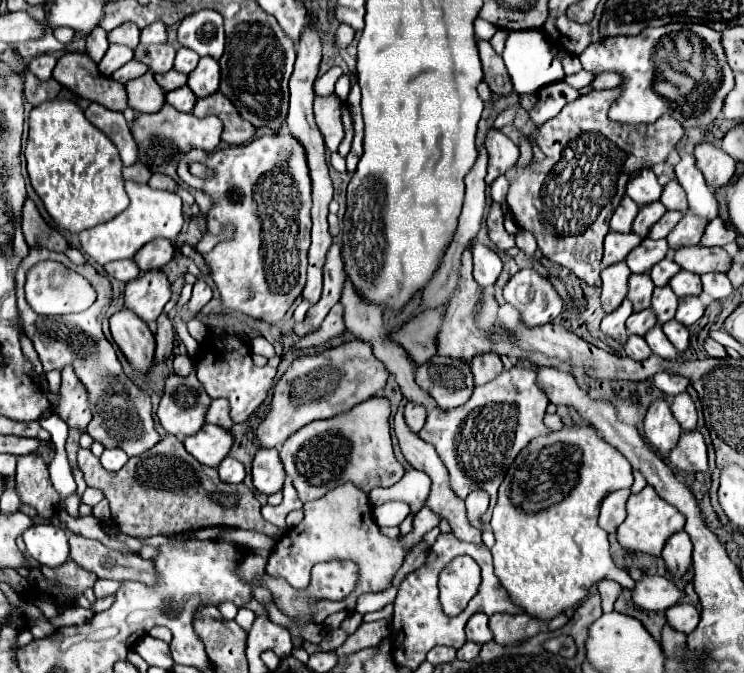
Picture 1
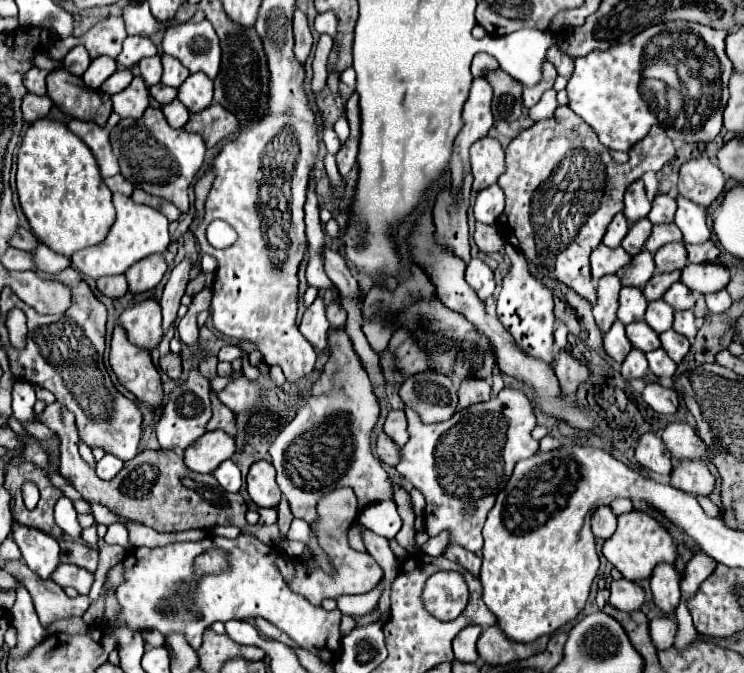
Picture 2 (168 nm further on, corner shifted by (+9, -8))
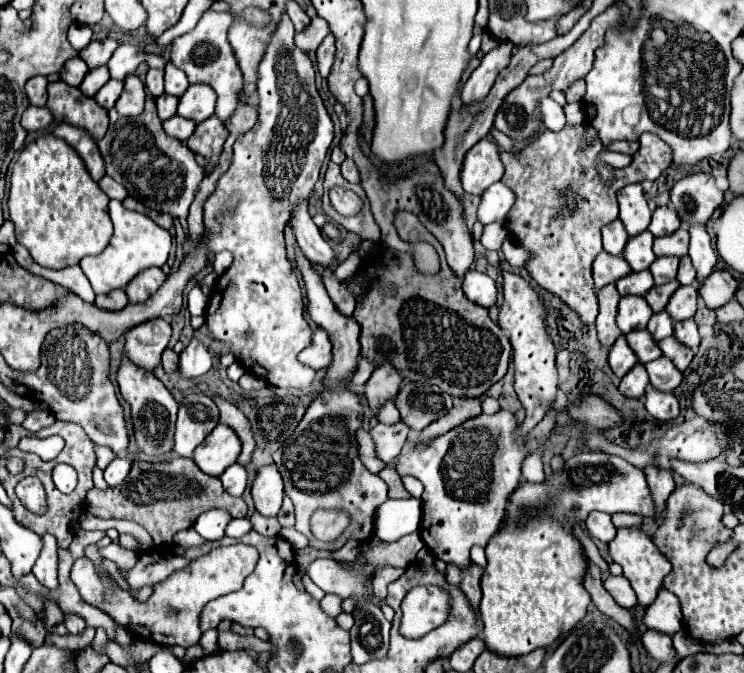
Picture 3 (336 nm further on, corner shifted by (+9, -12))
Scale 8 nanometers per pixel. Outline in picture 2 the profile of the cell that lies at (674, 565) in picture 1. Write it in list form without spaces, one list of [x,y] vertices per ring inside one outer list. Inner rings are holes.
[[[660,562],[654,568],[650,586],[652,586],[654,602],[662,612],[672,612],[678,606],[680,580],[682,580],[682,574],[670,562]]]

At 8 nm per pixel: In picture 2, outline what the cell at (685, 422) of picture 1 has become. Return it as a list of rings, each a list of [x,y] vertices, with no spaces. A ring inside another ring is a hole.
[[[688,422],[668,424],[662,432],[662,440],[666,442],[674,460],[684,460],[684,458],[706,460],[708,458],[704,442],[696,436],[696,430]]]

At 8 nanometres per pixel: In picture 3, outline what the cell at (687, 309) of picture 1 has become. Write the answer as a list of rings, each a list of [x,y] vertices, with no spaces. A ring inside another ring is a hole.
[[[692,318],[690,320],[684,320],[684,322],[674,322],[674,338],[680,344],[686,344],[688,348],[692,348],[696,352],[698,350],[698,344],[700,344],[696,322]]]

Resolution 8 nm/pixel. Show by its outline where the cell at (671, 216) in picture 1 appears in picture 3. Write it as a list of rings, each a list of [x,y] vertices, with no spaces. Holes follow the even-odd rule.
[[[680,226],[674,234],[662,236],[654,240],[654,254],[656,256],[676,256],[682,258],[688,254],[688,228]]]

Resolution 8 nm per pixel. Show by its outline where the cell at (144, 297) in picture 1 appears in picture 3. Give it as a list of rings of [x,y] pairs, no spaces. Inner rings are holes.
[[[156,318],[130,328],[126,334],[126,356],[142,370],[154,370],[160,364],[160,354],[170,340],[170,322]]]

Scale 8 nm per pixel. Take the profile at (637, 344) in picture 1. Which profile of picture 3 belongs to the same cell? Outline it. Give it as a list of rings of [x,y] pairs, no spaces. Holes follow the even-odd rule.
[[[636,364],[620,382],[618,390],[626,396],[626,398],[642,398],[648,386],[648,372],[644,368],[644,364]]]

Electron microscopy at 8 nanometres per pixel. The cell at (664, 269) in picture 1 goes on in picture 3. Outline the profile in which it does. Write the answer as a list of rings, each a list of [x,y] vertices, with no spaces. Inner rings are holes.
[[[672,280],[672,282],[664,284],[664,286],[654,286],[644,298],[646,298],[646,302],[650,304],[650,308],[652,308],[654,312],[662,312],[662,310],[666,308],[670,296],[676,292],[678,286],[680,286],[678,280]]]

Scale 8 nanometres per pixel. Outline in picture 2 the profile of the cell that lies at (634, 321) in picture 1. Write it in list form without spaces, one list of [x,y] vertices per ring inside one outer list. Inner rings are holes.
[[[636,322],[636,324],[628,324],[626,326],[626,336],[632,342],[634,348],[642,350],[642,352],[650,352],[660,348],[660,340],[658,334],[652,332],[652,328],[646,322]]]

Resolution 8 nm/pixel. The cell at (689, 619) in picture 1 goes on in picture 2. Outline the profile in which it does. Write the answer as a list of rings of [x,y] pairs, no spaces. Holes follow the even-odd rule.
[[[658,616],[650,622],[650,636],[658,650],[666,650],[674,646],[676,632],[678,632],[678,624],[670,616]]]

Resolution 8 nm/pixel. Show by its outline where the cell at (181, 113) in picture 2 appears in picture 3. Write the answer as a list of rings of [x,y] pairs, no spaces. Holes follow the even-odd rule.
[[[172,116],[170,120],[164,122],[166,134],[172,136],[172,138],[178,138],[180,142],[186,142],[188,136],[192,136],[194,128],[196,128],[196,122],[188,120],[188,118],[182,118],[182,116]]]

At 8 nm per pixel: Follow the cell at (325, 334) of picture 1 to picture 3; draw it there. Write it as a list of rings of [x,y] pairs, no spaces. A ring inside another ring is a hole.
[[[324,268],[322,278],[324,278],[324,286],[326,286],[330,298],[334,300],[336,308],[338,308],[344,316],[352,316],[354,306],[356,306],[356,298],[354,298],[354,294],[348,290],[348,286],[334,276],[334,270],[332,270],[332,268]]]

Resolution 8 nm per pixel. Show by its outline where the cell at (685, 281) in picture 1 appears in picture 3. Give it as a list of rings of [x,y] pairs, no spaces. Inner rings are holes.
[[[680,286],[672,294],[672,300],[668,302],[666,312],[672,316],[674,322],[688,320],[696,314],[696,300],[698,300],[698,292],[694,286]]]

